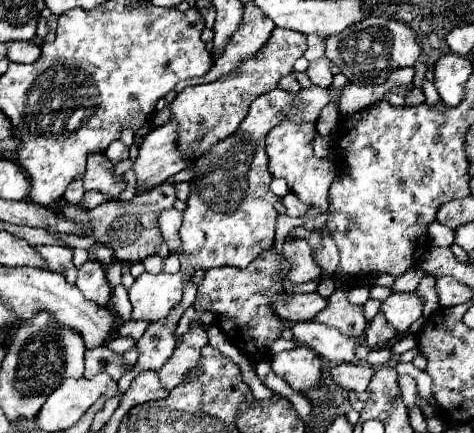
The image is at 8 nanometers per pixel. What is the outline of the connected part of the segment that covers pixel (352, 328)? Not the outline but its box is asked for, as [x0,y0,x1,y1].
[317,287,368,337]

